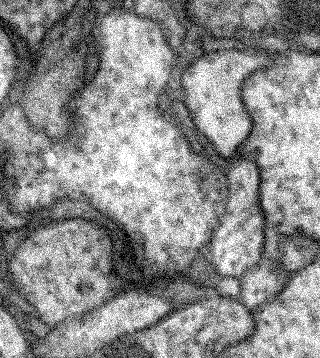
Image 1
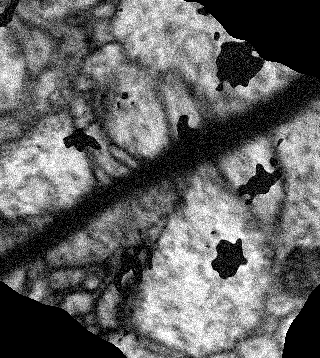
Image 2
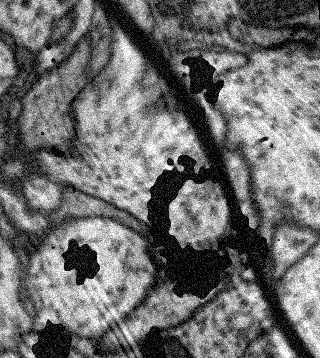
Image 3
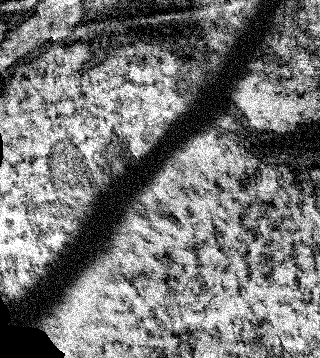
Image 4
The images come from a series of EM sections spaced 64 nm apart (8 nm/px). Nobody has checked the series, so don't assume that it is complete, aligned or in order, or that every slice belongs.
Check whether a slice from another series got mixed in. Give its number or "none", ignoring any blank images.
4

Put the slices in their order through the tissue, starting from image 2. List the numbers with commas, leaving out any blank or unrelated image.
2, 3, 1

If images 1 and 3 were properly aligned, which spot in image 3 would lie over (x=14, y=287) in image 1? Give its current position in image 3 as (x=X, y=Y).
(x=43, y=305)

